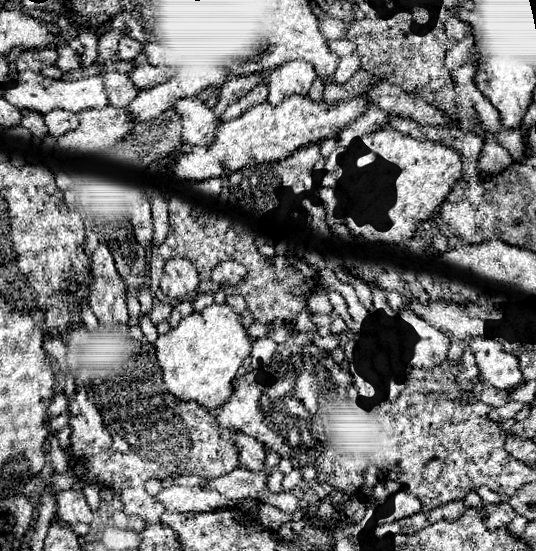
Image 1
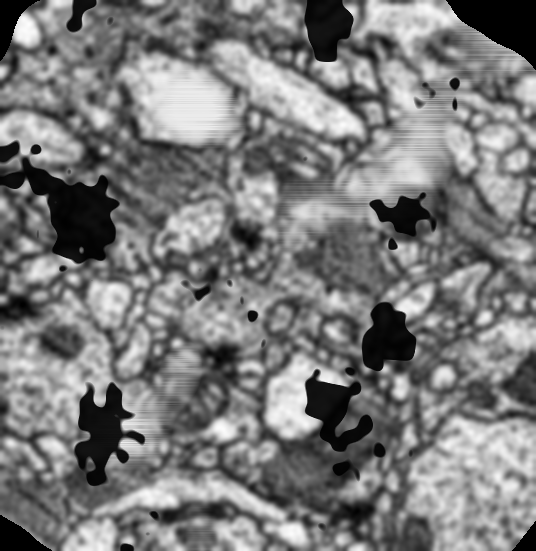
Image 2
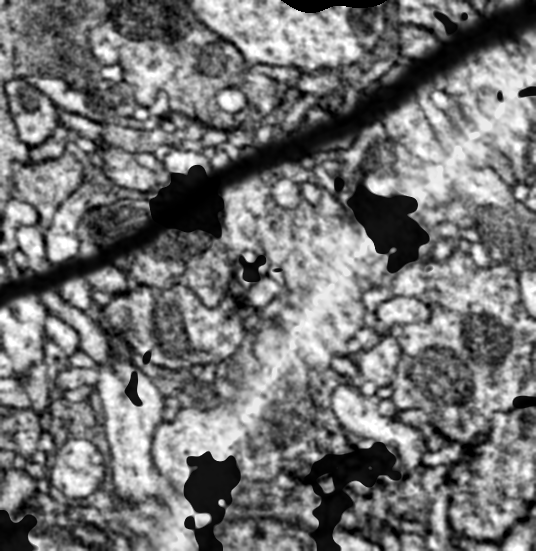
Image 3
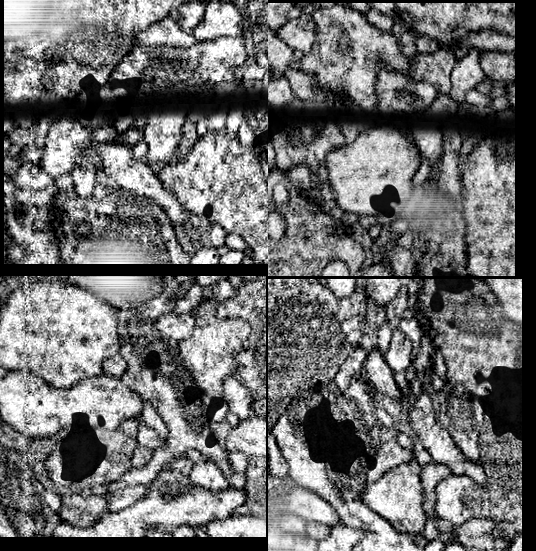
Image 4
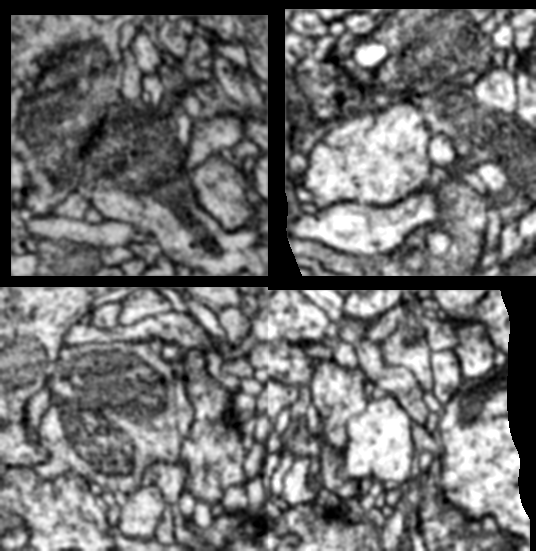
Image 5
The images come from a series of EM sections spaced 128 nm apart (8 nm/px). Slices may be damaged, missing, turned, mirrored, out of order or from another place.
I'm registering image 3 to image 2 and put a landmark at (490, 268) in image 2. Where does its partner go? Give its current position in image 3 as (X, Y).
(121, 139)

